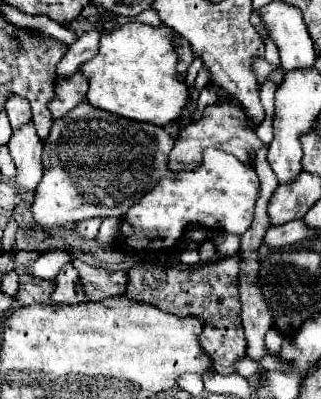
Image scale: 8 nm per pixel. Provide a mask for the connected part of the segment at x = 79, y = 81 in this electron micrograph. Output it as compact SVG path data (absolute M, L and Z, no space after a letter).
M77 70L77 74L73 74L73 78L55 76L53 84L55 84L55 96L53 96L53 102L49 102L49 110L51 110L53 118L61 118L69 110L73 110L79 102L85 100L89 82L81 74L81 70Z

